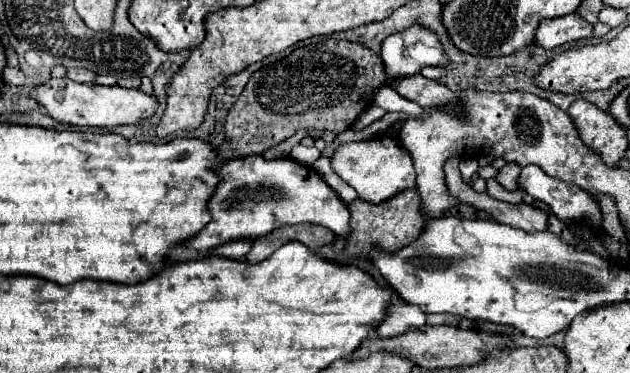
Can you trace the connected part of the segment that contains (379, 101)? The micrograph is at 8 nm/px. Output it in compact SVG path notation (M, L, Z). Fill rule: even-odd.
M387 85L376 89L373 105L383 108L387 112L402 112L412 117L422 117L424 110L417 103L404 99Z

